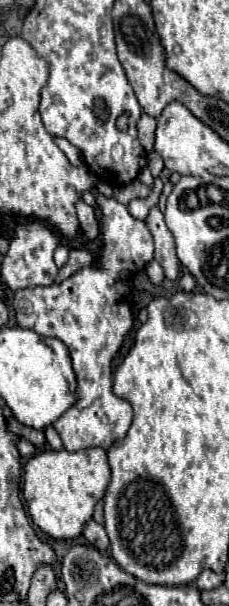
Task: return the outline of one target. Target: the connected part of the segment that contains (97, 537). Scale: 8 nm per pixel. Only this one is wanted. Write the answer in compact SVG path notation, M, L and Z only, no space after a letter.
M90 521L86 527L84 527L84 537L102 553L108 551L110 547L110 541L108 541L108 535L106 535L106 529L102 525L98 525L96 521Z

